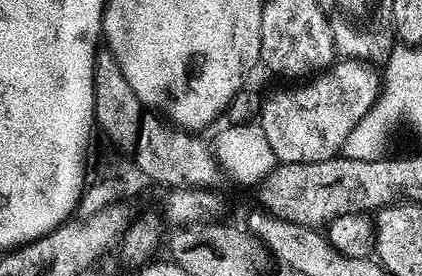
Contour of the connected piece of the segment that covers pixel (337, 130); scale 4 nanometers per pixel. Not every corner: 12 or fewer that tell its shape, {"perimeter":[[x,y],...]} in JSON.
{"perimeter":[[338,59],[260,101],[277,160],[339,156],[377,103],[369,60]]}

